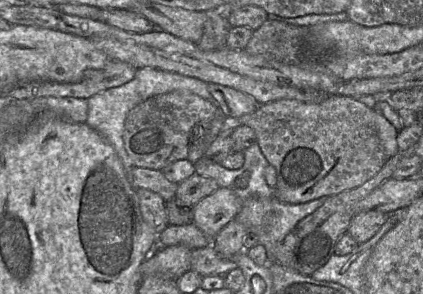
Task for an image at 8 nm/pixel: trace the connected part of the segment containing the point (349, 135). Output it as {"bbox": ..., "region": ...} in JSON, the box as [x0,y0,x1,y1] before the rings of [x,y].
{"bbox":[242,95,388,203],"region":[[[334,95],[326,98],[320,103],[307,103],[295,99],[279,99],[259,105],[253,113],[242,118],[243,125],[250,127],[255,132],[256,142],[259,145],[263,156],[276,170],[277,181],[273,196],[284,203],[306,203],[320,197],[329,197],[340,192],[358,187],[376,175],[388,160],[376,129],[376,111],[374,108],[365,105],[357,98]]]}

